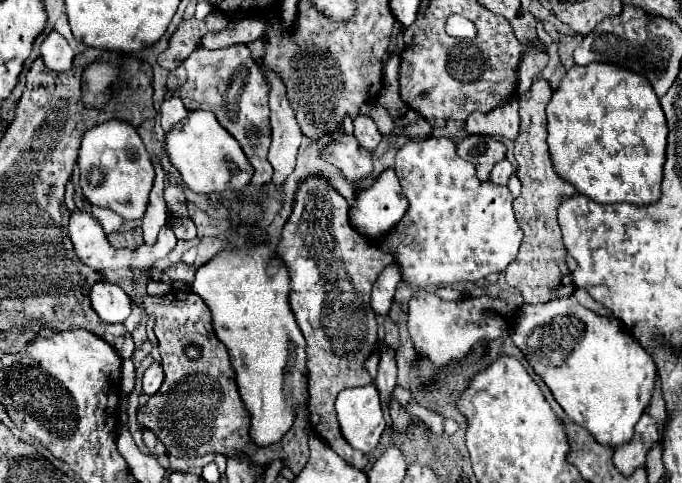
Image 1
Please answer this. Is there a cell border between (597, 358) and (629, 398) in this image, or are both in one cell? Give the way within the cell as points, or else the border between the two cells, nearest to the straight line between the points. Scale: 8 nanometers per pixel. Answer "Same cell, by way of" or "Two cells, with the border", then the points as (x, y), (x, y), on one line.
Same cell, by way of (617, 377)

